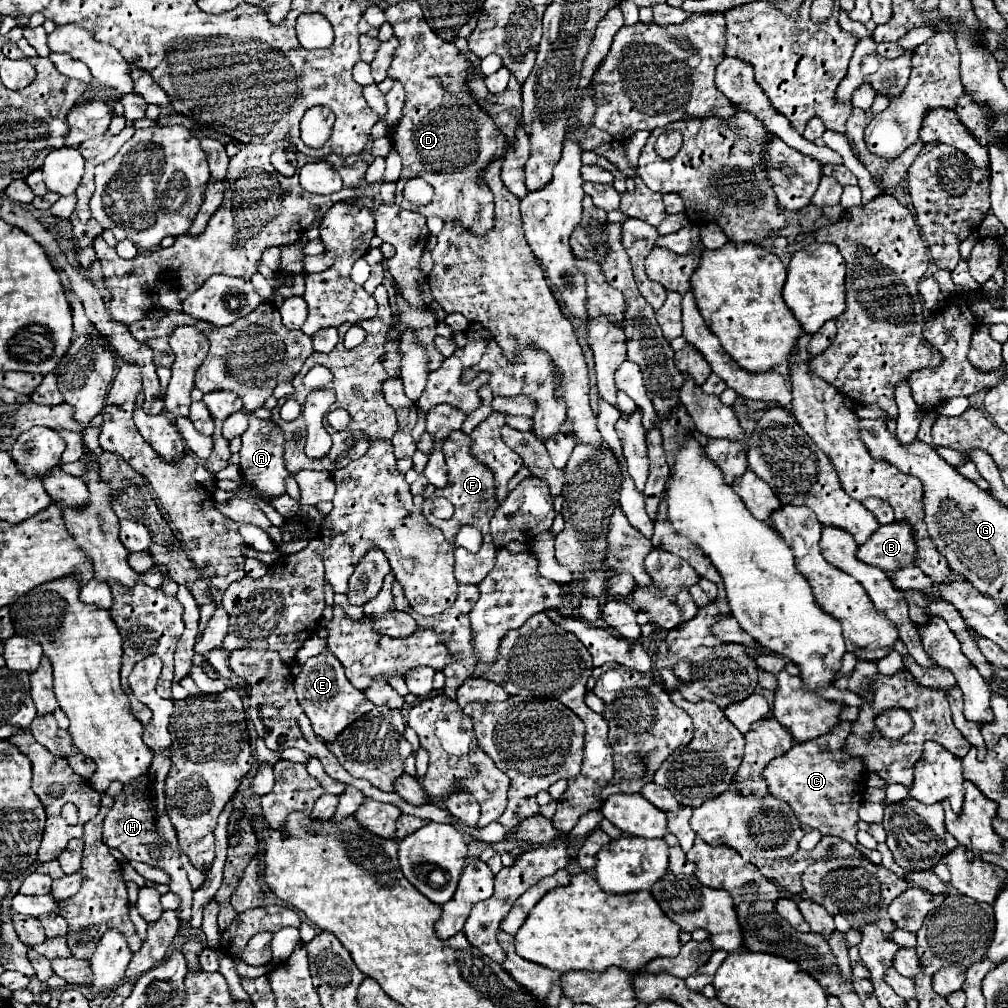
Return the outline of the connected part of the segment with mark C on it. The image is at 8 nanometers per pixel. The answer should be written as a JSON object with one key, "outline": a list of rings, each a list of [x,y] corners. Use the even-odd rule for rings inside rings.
{"outline":[[[845,720],[833,728],[833,732],[819,736],[817,740],[795,744],[785,756],[771,760],[769,768],[765,768],[765,780],[769,784],[769,792],[791,806],[803,832],[819,830],[823,836],[837,836],[855,846],[855,836],[859,832],[857,810],[863,804],[861,776],[865,772],[865,764],[861,758],[843,752],[849,734],[851,722]]]}

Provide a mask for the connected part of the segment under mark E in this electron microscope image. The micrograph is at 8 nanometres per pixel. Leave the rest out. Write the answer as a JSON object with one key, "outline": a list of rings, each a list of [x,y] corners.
{"outline":[[[327,650],[309,658],[301,666],[301,672],[295,678],[295,692],[301,700],[299,706],[303,708],[303,712],[311,720],[315,734],[327,744],[335,742],[335,738],[349,724],[353,724],[357,718],[361,718],[363,714],[367,714],[373,708],[373,704],[367,700],[367,696],[361,690],[353,688],[353,684],[349,684],[349,680],[345,680],[345,672],[341,668],[341,662]]]}

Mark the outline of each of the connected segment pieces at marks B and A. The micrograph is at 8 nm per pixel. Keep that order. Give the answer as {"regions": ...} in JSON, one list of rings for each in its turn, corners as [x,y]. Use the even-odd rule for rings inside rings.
{"regions":[[[[893,522],[887,526],[879,526],[869,540],[859,546],[857,558],[877,566],[885,572],[895,572],[897,568],[905,568],[913,564],[915,544],[909,524]]],[[[251,414],[248,419],[249,426],[241,436],[240,469],[243,480],[247,484],[255,484],[255,488],[267,496],[281,496],[285,494],[285,478],[291,476],[283,466],[283,432],[277,428],[275,422],[265,420]]]]}

